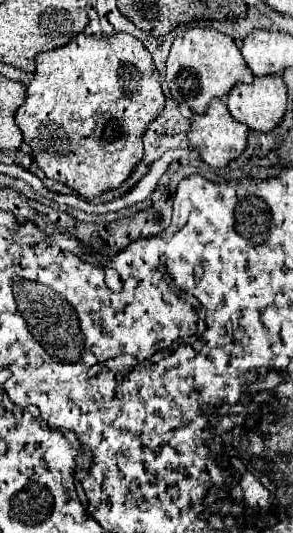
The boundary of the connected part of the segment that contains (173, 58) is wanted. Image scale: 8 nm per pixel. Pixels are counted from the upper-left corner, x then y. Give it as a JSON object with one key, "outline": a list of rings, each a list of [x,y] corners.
{"outline":[[[191,28],[175,36],[167,56],[165,82],[171,90],[171,98],[177,102],[177,106],[185,104],[195,114],[205,114],[211,100],[227,96],[229,90],[239,82],[251,84],[253,78],[255,76],[245,64],[233,38],[213,28]]]}

